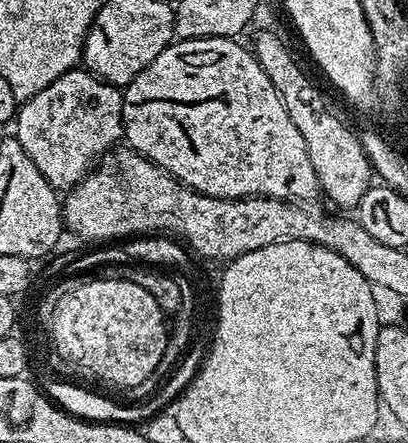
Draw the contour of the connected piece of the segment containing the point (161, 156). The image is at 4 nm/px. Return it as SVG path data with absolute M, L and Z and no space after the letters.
M199 37L189 41L173 40L154 59L154 63L147 65L145 69L134 78L129 85L123 86L124 102L122 103L122 119L124 120L123 140L131 148L136 149L145 157L150 159L158 167L162 167L170 175L178 178L183 185L189 185L194 191L205 193L211 197L273 197L279 201L295 201L297 203L311 202L315 193L321 192L318 179L314 175L314 166L310 164L310 155L306 151L306 143L290 120L290 115L278 95L274 91L274 83L262 71L262 67L256 61L256 55L251 48L240 46L239 40L231 37Z

